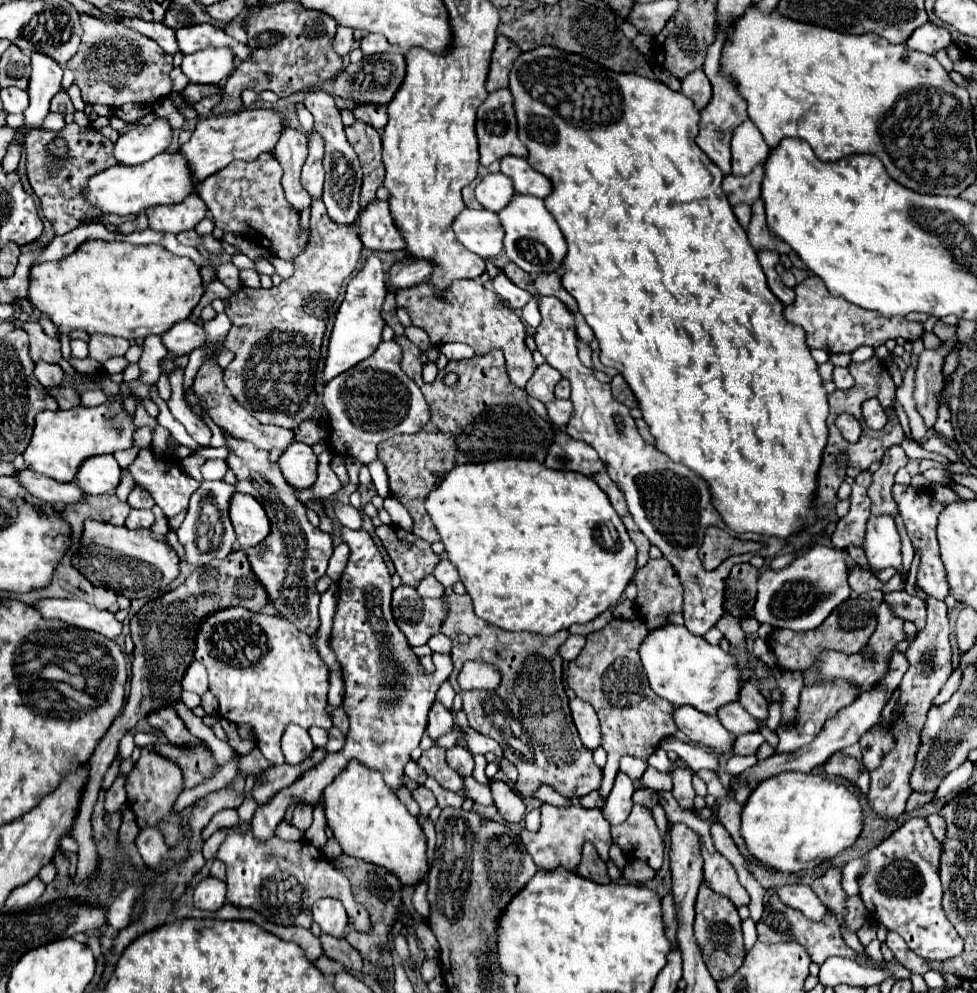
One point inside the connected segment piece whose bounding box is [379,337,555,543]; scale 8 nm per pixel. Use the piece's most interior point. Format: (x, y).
(484, 417)

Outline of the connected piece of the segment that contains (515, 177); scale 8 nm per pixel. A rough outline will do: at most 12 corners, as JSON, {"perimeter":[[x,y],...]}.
{"perimeter":[[503,157],[501,171],[517,193],[547,197],[551,181],[521,157]]}

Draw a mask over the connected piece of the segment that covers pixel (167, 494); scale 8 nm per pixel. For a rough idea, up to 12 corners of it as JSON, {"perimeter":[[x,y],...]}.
{"perimeter":[[141,447],[127,467],[169,519],[199,483],[177,461]]}

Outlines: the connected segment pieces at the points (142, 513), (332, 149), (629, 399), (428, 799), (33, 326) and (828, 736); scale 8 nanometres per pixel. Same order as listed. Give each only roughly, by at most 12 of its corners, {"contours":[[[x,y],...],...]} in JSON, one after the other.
{"contours":[[[131,509],[127,529],[149,529],[155,517],[153,511]],[[333,95],[305,107],[325,139],[323,203],[335,223],[359,217],[361,165]],[[621,375],[613,377],[611,389],[617,401],[637,409],[637,399]],[[429,789],[413,791],[419,803],[419,825],[425,825],[429,811],[437,805]],[[13,319],[29,335],[31,359],[59,363],[61,345],[37,321]],[[895,651],[871,693],[829,717],[813,743],[775,753],[737,775],[739,785],[809,771],[857,743],[899,687],[907,655]]]}

